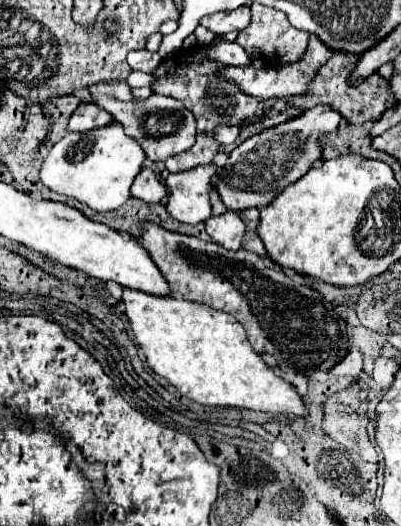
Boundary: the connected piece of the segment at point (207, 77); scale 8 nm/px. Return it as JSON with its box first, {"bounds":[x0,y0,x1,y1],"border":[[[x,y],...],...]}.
{"bounds":[152,43,266,173],"border":[[[196,43],[194,47],[180,49],[180,51],[172,53],[170,57],[162,59],[162,65],[158,65],[158,69],[152,73],[154,75],[152,91],[160,93],[160,95],[176,97],[178,101],[184,103],[184,107],[188,111],[194,113],[194,117],[198,121],[198,137],[196,137],[194,147],[166,159],[166,169],[170,173],[194,169],[198,165],[208,165],[220,147],[220,143],[214,139],[214,129],[218,125],[242,127],[242,125],[254,125],[254,123],[260,123],[266,119],[266,107],[262,105],[262,101],[252,95],[246,95],[232,81],[222,79],[220,77],[222,69],[224,69],[224,65],[218,65],[218,61],[206,59],[206,45]]]}

